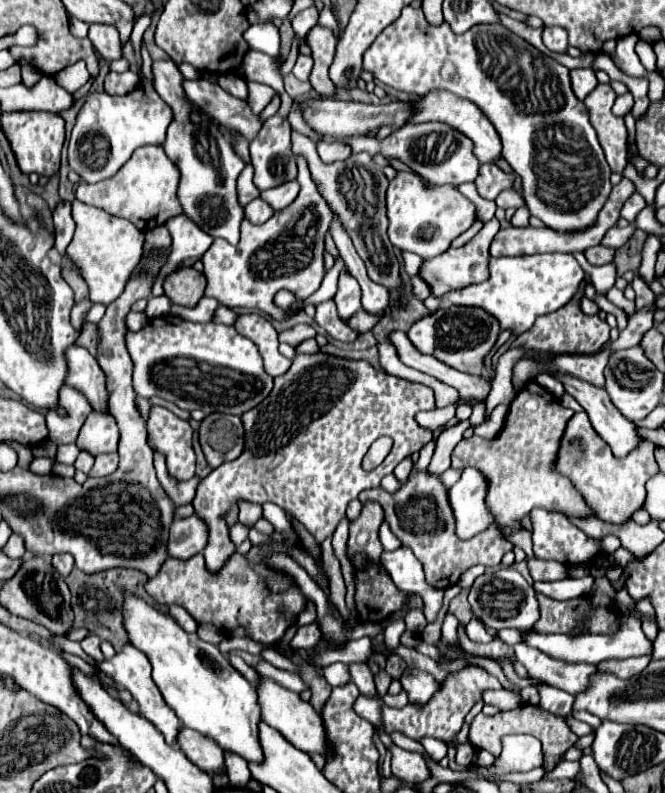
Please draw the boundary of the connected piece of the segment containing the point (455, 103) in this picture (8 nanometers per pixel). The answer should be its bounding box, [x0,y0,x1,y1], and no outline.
[408,91,502,163]

